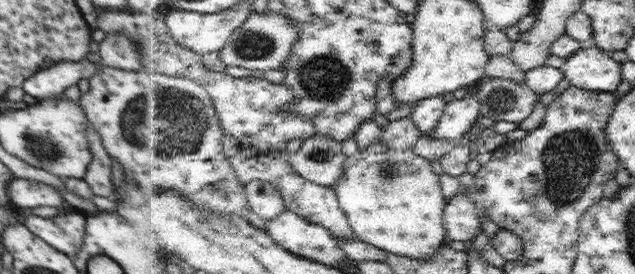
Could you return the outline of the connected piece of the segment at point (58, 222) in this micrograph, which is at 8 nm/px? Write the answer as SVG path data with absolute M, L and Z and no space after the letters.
M78 213L70 215L58 215L52 219L42 219L42 217L28 217L26 227L34 235L44 239L46 244L52 248L72 257L77 255L84 245L84 223L86 219Z

